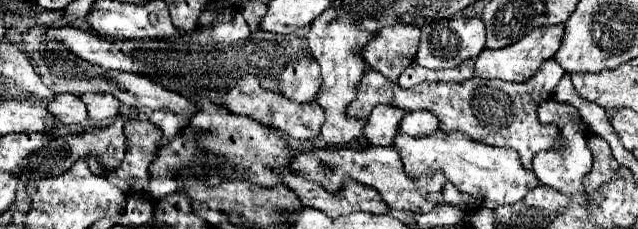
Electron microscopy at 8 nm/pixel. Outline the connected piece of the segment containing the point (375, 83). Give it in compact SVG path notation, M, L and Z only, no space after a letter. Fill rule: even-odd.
M551 58L547 62L543 62L541 70L529 78L527 82L515 84L515 82L503 82L503 80L483 80L483 78L469 78L467 82L461 84L451 84L451 82L421 82L409 90L403 90L397 82L387 80L383 74L379 74L377 70L365 70L361 82L357 84L357 98L349 104L347 108L347 116L351 118L369 118L371 110L377 104L387 104L393 108L399 108L403 112L415 112L415 110L429 110L431 114L437 116L439 120L439 130L443 132L453 132L459 130L463 134L467 134L471 140L475 142L483 142L483 144L491 144L491 146L507 146L519 152L523 166L529 166L531 170L531 160L539 150L551 150L553 146L557 146L557 138L559 138L559 130L555 126L543 126L537 120L537 108L541 102L547 102L549 98L553 98L553 90L557 86L557 82L563 76L563 68Z

